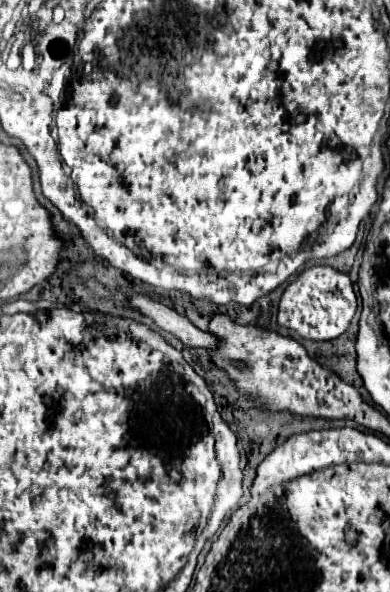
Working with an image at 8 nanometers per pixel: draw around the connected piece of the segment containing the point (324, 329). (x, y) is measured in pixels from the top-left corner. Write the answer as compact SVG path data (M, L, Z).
M316 265L300 273L284 291L278 309L278 325L290 329L302 339L310 341L332 341L344 335L350 327L350 321L356 313L356 295L348 275Z

